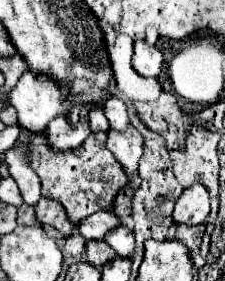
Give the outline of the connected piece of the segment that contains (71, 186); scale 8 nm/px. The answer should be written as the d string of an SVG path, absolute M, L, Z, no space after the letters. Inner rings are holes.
M21 128L19 140L29 146L27 158L31 160L31 168L37 172L41 178L41 192L45 198L53 198L61 202L67 210L69 220L77 226L83 218L99 212L99 210L109 210L113 206L115 194L127 186L129 176L123 170L123 166L113 158L113 154L105 148L105 132L91 132L87 140L65 152L57 152L49 146L45 132L41 134L31 134L29 130Z

